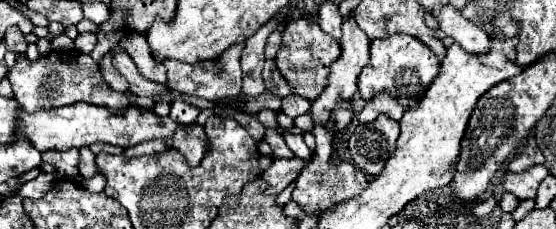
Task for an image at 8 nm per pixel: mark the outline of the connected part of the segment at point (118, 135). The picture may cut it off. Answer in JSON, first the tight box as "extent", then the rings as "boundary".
{"extent":[16,102,178,152],"boundary":[[[76,102],[72,106],[64,106],[64,108],[56,108],[56,110],[40,110],[34,114],[20,112],[20,122],[22,122],[22,128],[16,132],[16,140],[28,138],[32,142],[32,146],[38,148],[40,152],[46,152],[46,150],[64,152],[70,148],[90,146],[94,142],[108,142],[114,146],[128,148],[128,146],[136,146],[140,142],[144,142],[144,140],[154,140],[154,138],[166,140],[178,128],[178,124],[170,116],[160,118],[154,112],[140,112],[134,106],[130,106],[122,116],[114,116],[106,108],[86,104],[86,102]]]}

